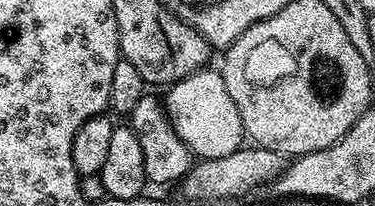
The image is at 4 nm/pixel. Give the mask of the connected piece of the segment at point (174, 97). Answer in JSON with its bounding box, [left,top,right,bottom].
[166,70,245,160]

